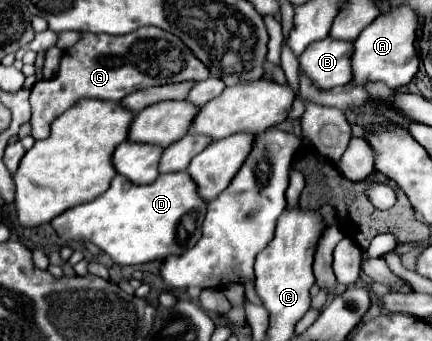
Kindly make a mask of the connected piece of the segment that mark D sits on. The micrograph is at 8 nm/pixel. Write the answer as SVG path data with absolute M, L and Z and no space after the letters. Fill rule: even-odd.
M188 172L160 174L152 184L132 184L118 174L110 188L92 202L74 206L56 216L50 224L64 240L90 240L102 248L114 262L144 264L164 260L170 254L182 254L192 248L202 234L206 202Z

